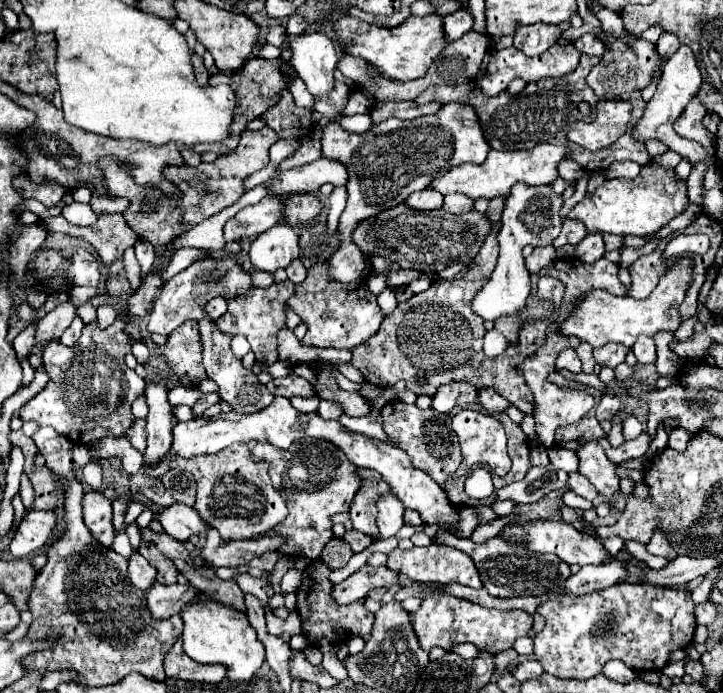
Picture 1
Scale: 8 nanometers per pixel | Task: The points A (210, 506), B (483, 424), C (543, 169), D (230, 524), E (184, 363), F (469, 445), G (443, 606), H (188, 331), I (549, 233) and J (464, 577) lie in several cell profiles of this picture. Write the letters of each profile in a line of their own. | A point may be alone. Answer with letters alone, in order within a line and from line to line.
A D
B F
C
E H
G
I
J

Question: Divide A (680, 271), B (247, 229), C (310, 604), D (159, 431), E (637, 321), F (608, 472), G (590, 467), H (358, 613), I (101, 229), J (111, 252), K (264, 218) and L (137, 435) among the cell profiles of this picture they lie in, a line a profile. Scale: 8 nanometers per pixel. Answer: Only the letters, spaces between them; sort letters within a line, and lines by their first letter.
A E
B K
C H
D
F G
I J
L

